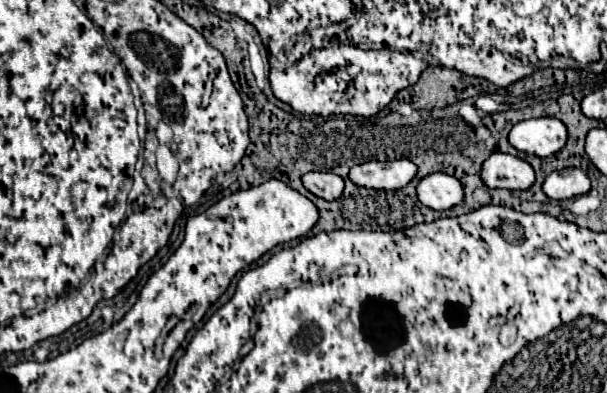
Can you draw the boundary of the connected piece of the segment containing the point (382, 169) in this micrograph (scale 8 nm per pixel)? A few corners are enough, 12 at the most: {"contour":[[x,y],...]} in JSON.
{"contour":[[368,161],[350,169],[366,189],[402,189],[416,175],[412,161]]}

